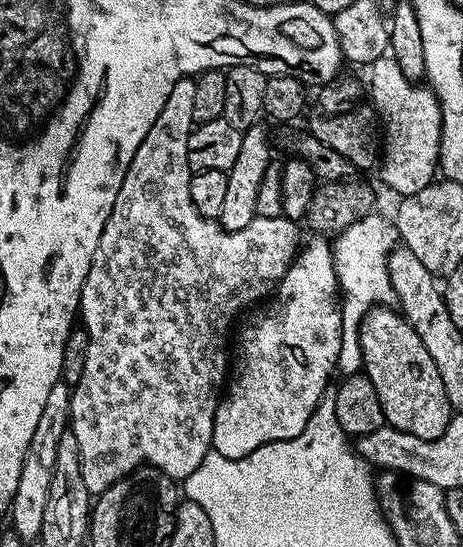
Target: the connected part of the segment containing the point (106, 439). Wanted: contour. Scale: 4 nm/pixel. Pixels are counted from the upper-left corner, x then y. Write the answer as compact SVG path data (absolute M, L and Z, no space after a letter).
M183 78L180 82L176 82L176 86L172 86L172 94L168 94L168 102L164 102L164 110L156 114L156 122L152 122L152 130L144 134L144 142L140 142L124 174L120 194L116 194L112 214L100 234L100 242L96 246L96 254L92 258L88 278L84 278L80 320L88 336L88 354L84 358L84 374L80 374L80 382L72 390L68 428L74 432L76 441L79 442L80 471L83 474L85 486L94 498L104 490L108 490L108 486L123 480L127 474L143 466L159 468L174 481L185 482L188 474L192 474L192 470L196 470L196 466L204 462L204 454L212 450L212 426L219 399L223 395L224 385L228 380L226 335L229 334L230 327L232 327L231 332L235 327L234 315L242 311L245 313L247 311L245 308L249 304L256 303L257 300L265 301L275 291L277 284L282 281L284 274L300 251L299 225L283 215L276 218L257 215L251 224L244 226L244 230L226 232L217 220L204 218L196 210L196 206L192 206L190 193L192 169L188 162L188 138L196 127L192 118L195 94L196 86L193 79Z

